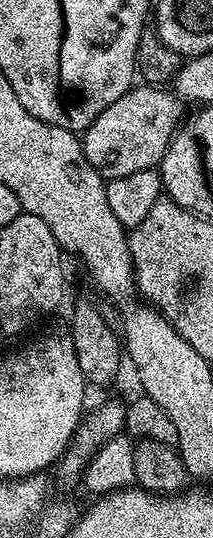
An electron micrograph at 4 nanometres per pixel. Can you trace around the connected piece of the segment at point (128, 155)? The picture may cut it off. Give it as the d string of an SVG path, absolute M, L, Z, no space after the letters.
M163 86L142 87L132 87L131 91L117 98L117 102L101 110L97 119L82 133L83 153L104 177L124 176L142 168L155 168L167 153L176 127L175 119L179 116L180 97L166 92Z

